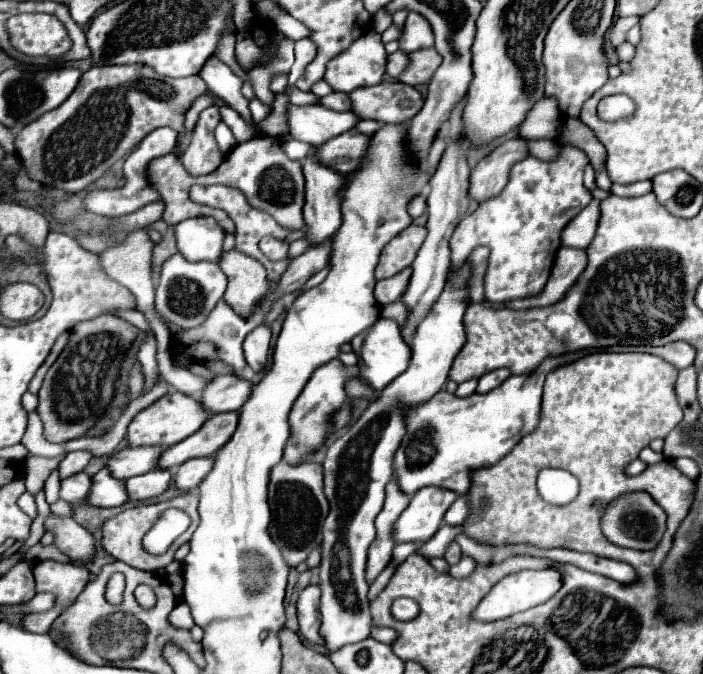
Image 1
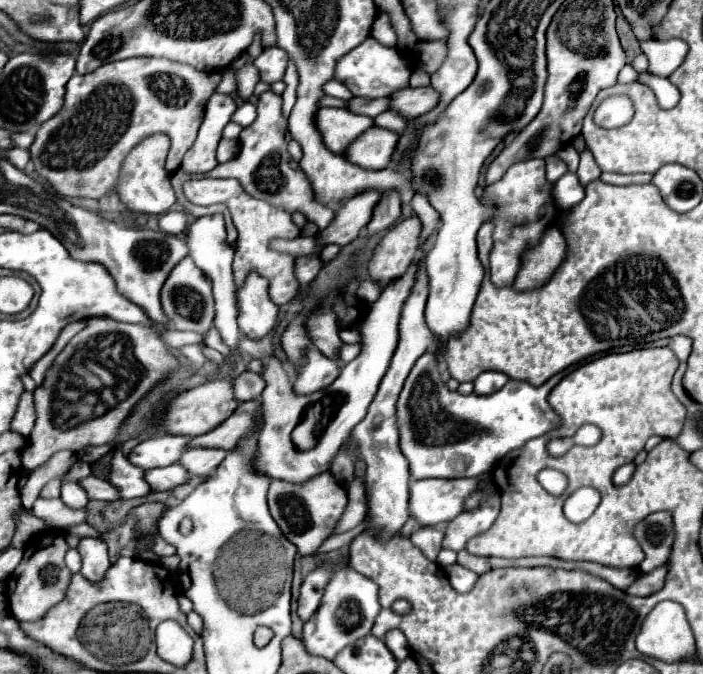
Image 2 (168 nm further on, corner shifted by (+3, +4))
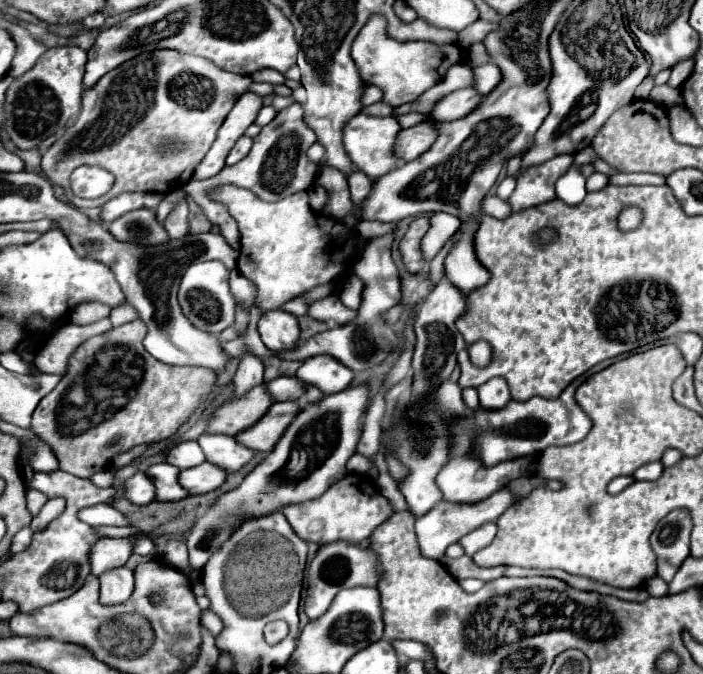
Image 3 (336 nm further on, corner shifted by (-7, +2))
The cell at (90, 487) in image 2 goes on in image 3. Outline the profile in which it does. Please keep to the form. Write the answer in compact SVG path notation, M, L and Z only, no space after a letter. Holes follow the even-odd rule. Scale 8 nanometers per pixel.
M138 472L130 480L126 480L124 496L132 504L144 506L144 504L150 504L150 502L156 500L156 488L154 488L152 480L146 476L146 472Z

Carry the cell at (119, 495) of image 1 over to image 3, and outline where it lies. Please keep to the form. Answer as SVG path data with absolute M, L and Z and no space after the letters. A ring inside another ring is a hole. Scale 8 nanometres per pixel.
M156 464L156 466L150 466L146 474L150 474L150 480L158 490L158 500L182 500L190 496L190 492L182 488L178 482L180 468L172 464Z

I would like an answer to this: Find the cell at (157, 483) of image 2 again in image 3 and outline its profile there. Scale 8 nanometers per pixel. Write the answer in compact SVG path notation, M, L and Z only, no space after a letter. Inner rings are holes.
M204 462L202 466L182 470L182 486L186 486L186 490L190 490L192 494L206 494L222 486L226 480L226 474L228 472L224 468Z

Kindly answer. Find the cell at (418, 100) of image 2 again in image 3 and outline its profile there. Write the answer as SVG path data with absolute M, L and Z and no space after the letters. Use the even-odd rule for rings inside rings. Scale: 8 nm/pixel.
M464 88L464 90L456 90L452 94L448 94L446 98L442 98L434 112L432 118L436 122L450 122L450 120L458 120L468 116L480 102L484 100L482 94L478 94L474 88Z

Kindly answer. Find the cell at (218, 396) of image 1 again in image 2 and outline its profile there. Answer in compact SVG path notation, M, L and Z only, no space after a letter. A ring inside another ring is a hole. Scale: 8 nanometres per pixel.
M242 372L236 378L232 378L232 388L234 388L234 398L244 402L244 400L256 400L262 390L264 390L264 380L260 374L254 372Z

